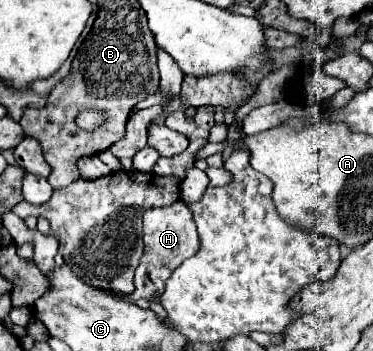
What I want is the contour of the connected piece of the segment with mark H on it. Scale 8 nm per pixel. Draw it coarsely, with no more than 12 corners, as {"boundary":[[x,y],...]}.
{"boundary":[[185,202],[143,212],[139,298],[159,302],[171,272],[199,250]]}

